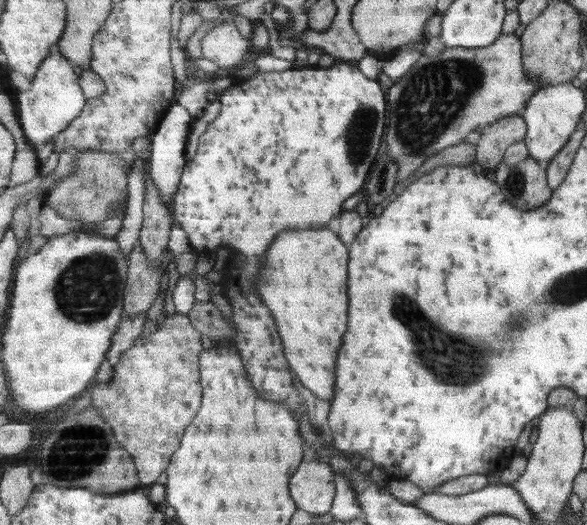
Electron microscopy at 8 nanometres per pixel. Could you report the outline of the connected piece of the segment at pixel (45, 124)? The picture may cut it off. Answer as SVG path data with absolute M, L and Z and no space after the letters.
M58 45L53 46L51 55L44 60L37 71L35 78L31 80L31 88L18 93L16 98L19 104L18 119L22 124L28 141L41 147L53 142L66 128L70 127L84 112L88 99L84 88L81 88L80 77L75 74L73 64L61 53Z

